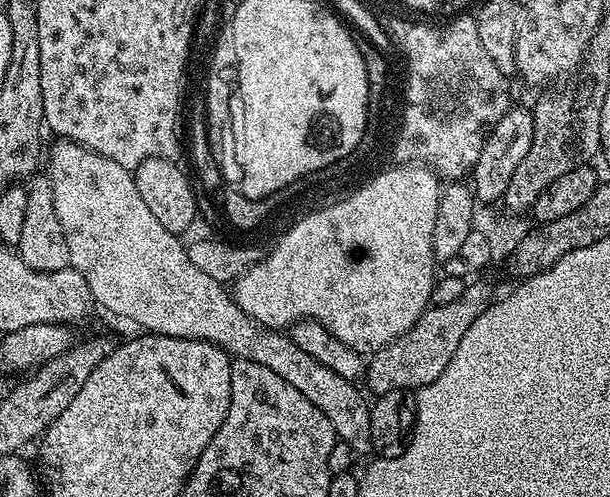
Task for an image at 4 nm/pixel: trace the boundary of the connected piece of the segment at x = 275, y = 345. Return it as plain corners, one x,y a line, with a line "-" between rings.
69,140
55,141
55,146
48,150
48,162
50,158
50,167
48,173
50,175
50,184
52,186
52,200
56,204
56,216
60,216
60,228
64,228
64,236
68,240
68,256
70,257
70,266
80,272
80,276
84,276
84,280
90,289
91,299
95,303
98,302
110,314
115,314
118,318
127,318
130,322
135,322
138,326
143,326
143,331
152,334
163,334
164,336
172,336
173,338
195,338
201,342
210,342
213,346
218,346
221,350
234,358
243,358
244,360
252,360
256,364
264,364
264,368
272,368
272,372
276,372
280,376
280,380
288,380
288,384
292,388
296,388
299,398
307,398
312,400
312,404
316,404
316,408
320,408
320,412
324,412
324,416
328,416
328,420
332,424
335,435
339,439
342,438
355,450
358,454
370,454
370,432
369,432
369,416
371,403
366,398
367,395
361,389
357,390
355,383
349,378
340,376
336,372
332,372
332,368
328,368
324,364
320,364
320,360
316,360
312,356
308,356
308,352
304,352
304,348
296,348
296,344
292,344
289,333
283,332
278,328
261,326
256,319
248,312
244,312
238,304
238,299
233,293
230,294
223,283
212,280
212,276
208,276
204,272
200,272
200,268
196,268
196,264
192,264
192,260
188,260
188,252
183,239
179,235
173,234
168,228
164,228
164,224
160,224
160,220
156,220
156,216
152,216
152,211
148,208
148,204
144,204
144,200
140,196
140,192
134,183
134,175
131,171
125,170
120,164
116,164
116,160
112,160
108,156
100,156
96,151
89,150
80,142
71,142

